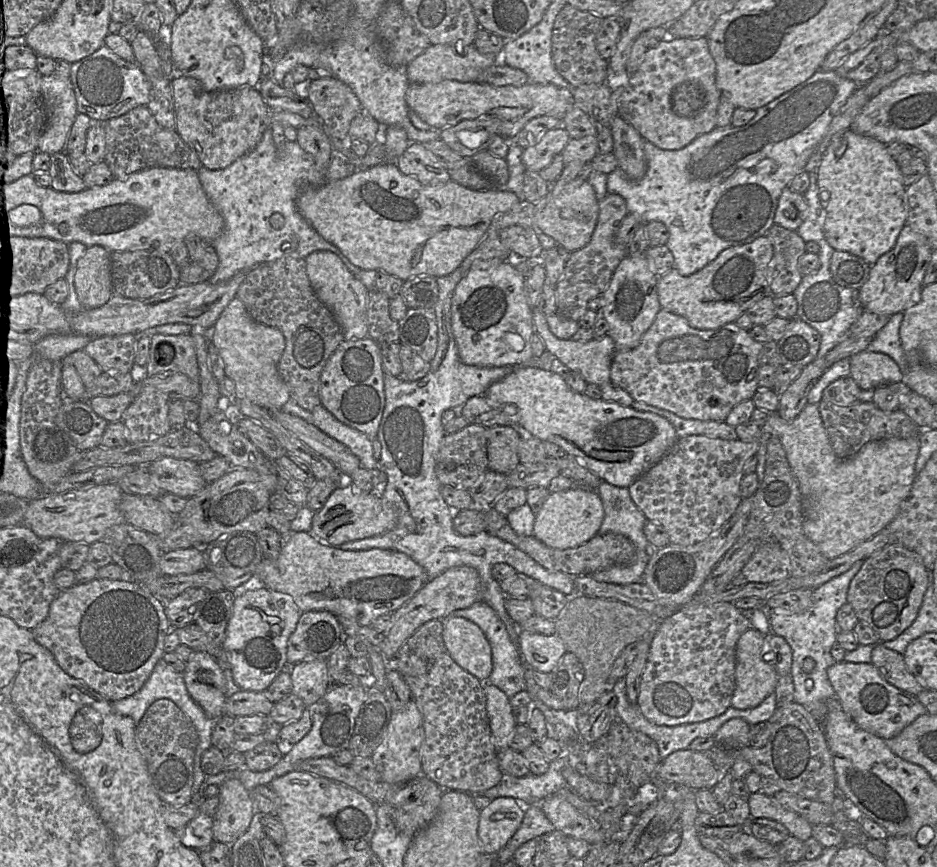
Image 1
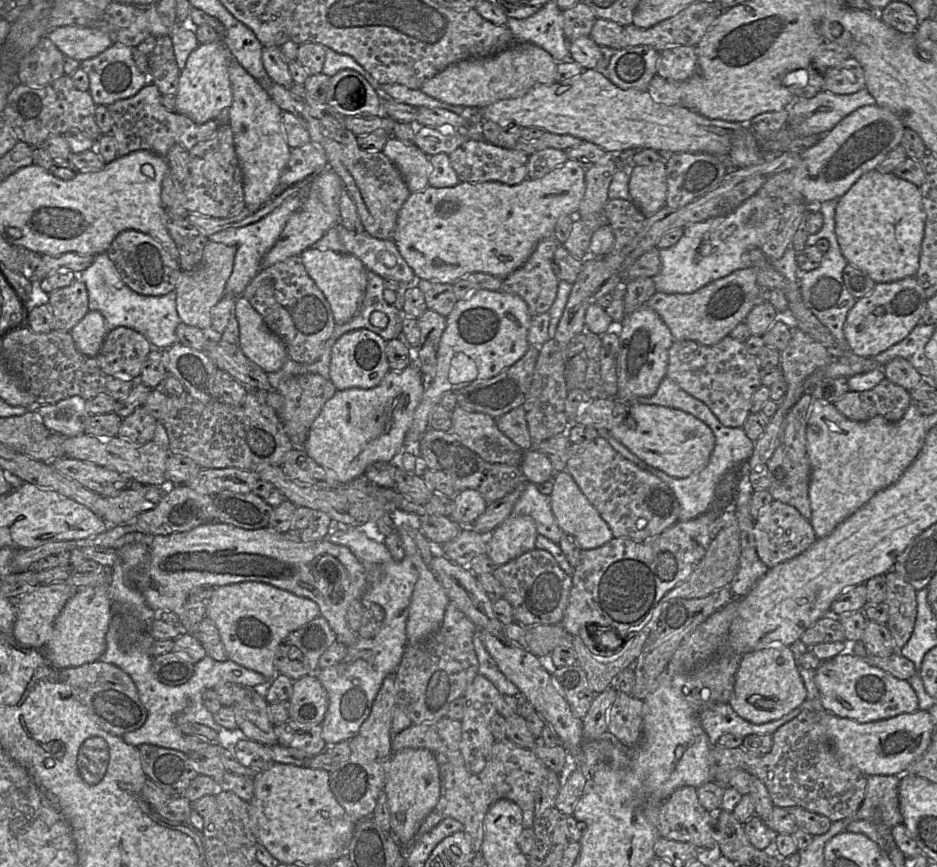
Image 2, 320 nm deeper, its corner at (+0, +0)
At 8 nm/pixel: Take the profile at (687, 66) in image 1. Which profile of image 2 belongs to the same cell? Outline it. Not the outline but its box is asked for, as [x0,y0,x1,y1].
[656,46,696,82]

